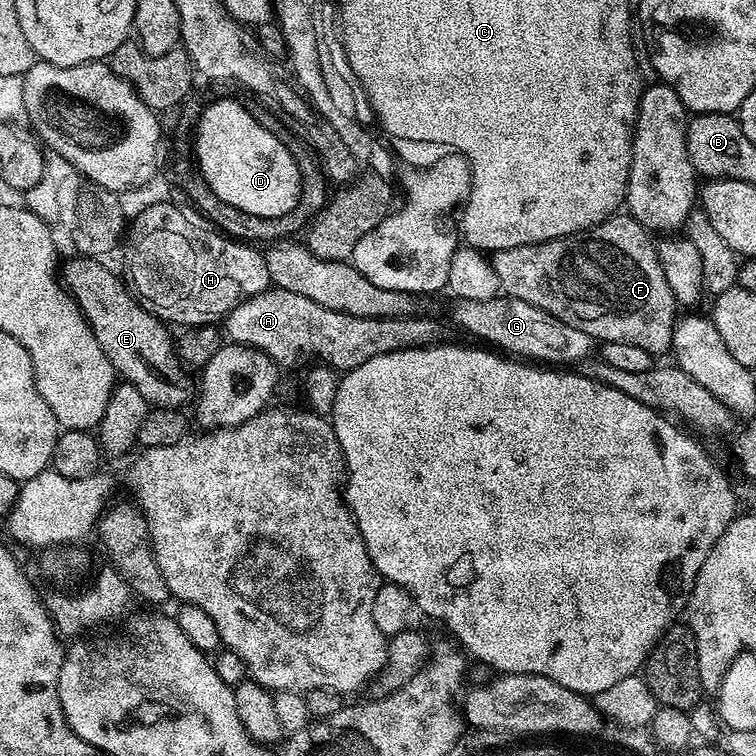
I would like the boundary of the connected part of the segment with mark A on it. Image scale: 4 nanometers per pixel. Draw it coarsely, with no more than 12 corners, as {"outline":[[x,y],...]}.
{"outline":[[269,286],[222,321],[278,366],[313,352],[343,374],[453,339],[417,314],[358,318]]}

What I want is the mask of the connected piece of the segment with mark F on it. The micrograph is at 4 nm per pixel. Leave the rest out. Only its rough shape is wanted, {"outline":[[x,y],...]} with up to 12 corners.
{"outline":[[613,214],[498,250],[503,295],[593,341],[672,347],[648,229]]}

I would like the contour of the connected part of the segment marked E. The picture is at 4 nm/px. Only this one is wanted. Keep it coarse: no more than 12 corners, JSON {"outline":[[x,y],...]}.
{"outline":[[92,254],[62,283],[102,354],[142,398],[180,408],[194,384],[169,325]]}

